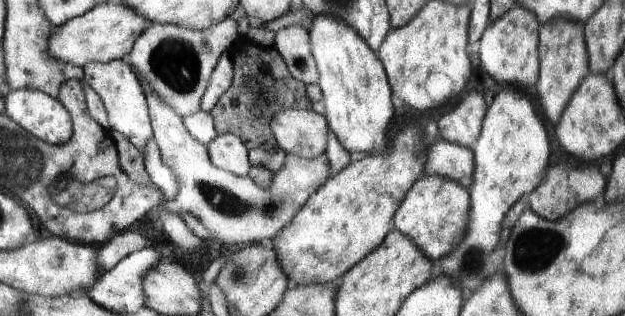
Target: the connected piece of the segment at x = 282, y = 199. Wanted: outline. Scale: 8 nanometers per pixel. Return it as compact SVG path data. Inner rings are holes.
M135 71L142 83L153 136L159 147L162 163L170 167L179 181L179 191L172 201L164 199L151 211L144 223L146 229L159 220L159 214L190 213L217 239L229 244L268 244L294 221L299 210L329 179L327 156L321 154L312 160L287 154L283 167L273 176L269 189L257 185L249 175L241 177L219 169L210 162L206 147L191 137L182 117L152 88L152 85Z

